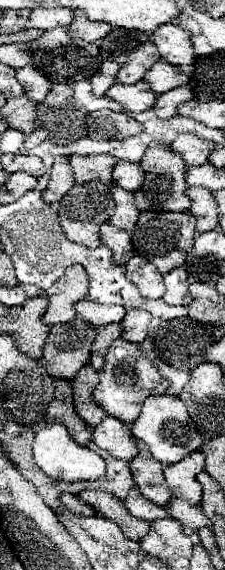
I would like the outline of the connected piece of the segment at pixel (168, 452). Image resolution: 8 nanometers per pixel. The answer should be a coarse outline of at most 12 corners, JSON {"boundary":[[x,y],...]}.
{"boundary":[[171,394],[149,396],[131,434],[161,464],[199,450],[187,406]]}

